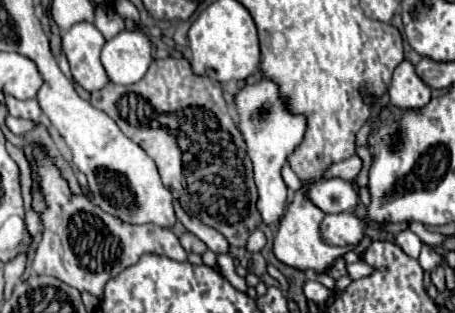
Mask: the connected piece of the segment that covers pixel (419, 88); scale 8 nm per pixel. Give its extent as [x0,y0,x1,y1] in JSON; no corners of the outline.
[389,59,431,109]

